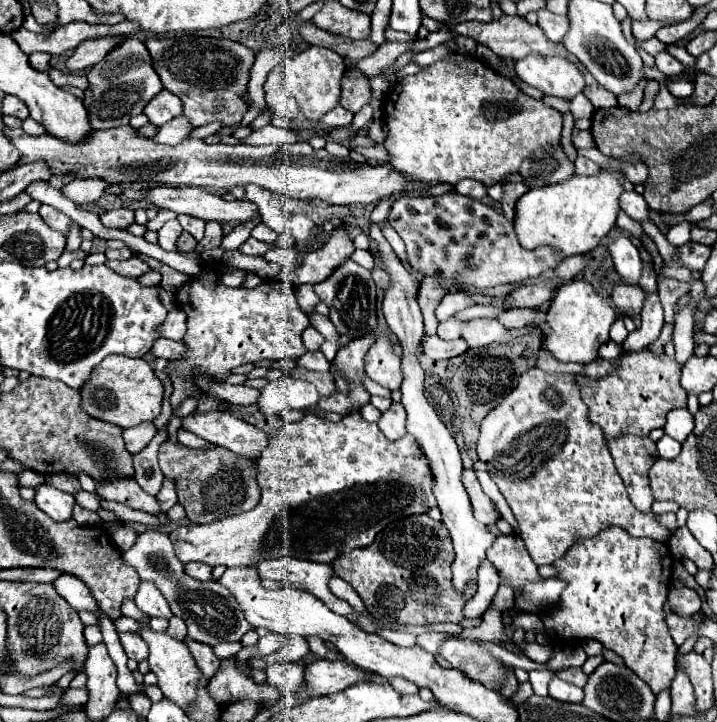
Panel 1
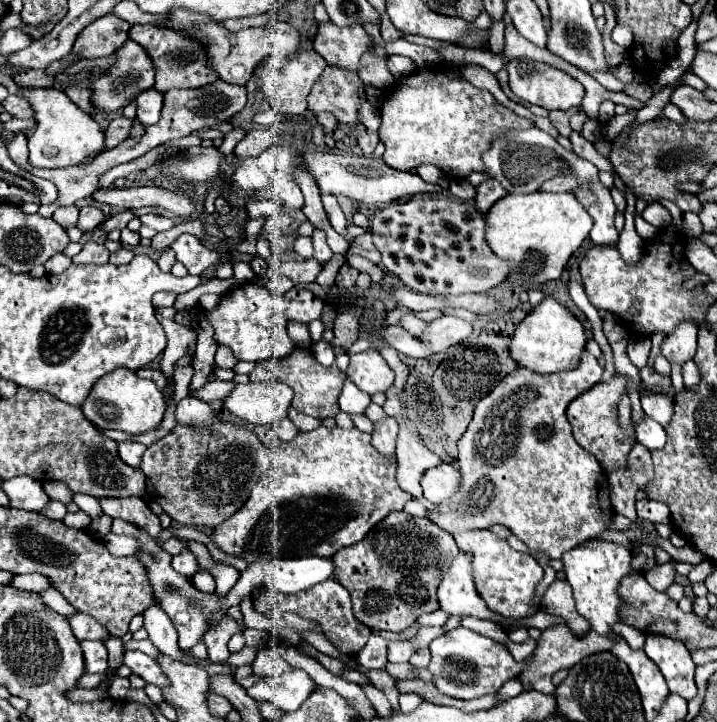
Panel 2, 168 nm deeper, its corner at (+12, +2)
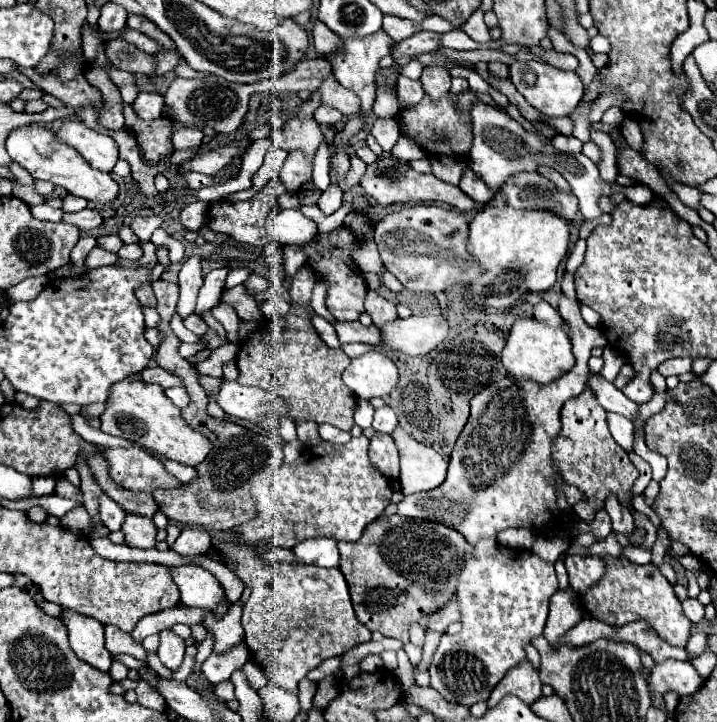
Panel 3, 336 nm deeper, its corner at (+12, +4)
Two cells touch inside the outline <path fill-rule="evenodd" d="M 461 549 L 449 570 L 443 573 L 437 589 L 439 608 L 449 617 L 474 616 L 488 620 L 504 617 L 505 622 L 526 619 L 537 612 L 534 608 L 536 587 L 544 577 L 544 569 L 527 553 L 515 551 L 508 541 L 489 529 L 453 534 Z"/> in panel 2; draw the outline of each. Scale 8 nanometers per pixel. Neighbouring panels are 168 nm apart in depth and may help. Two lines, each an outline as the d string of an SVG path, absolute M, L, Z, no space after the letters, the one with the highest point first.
M489 529L453 534L453 537L458 547L470 555L472 578L475 586L477 586L477 591L481 594L482 600L485 600L488 609L495 613L498 619L499 617L504 617L506 619L505 622L509 623L518 621L518 619L526 619L526 617L528 618L537 612L534 608L534 598L536 597L536 587L538 587L542 577L544 577L544 569L542 569L534 557L527 553L515 551L508 545L508 541L500 539Z
M463 550L452 560L449 570L443 573L437 599L439 608L449 617L471 615L482 620L496 619L495 613L488 609L477 591L472 578L471 557Z

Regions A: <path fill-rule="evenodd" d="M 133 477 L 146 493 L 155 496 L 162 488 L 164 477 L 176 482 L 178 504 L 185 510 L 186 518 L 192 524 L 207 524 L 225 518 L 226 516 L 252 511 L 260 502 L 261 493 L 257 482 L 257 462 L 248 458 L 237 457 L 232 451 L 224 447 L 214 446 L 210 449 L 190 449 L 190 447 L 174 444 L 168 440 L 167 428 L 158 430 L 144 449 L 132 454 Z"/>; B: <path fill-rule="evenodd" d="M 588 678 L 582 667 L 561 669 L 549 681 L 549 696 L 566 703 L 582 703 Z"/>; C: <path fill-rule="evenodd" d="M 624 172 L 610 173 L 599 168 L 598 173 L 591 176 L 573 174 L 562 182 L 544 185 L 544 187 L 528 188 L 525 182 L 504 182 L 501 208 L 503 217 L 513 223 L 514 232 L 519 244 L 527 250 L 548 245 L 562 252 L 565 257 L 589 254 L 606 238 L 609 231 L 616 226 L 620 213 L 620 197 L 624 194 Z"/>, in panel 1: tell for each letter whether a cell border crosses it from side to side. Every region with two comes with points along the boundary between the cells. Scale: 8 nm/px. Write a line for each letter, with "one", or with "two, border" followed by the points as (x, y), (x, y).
A: two, border (167, 440), (158, 448), (156, 456), (159, 469), (165, 476)
B: two, border (554, 674), (568, 681), (582, 688)
C: two, border (529, 188), (515, 203), (513, 222)

